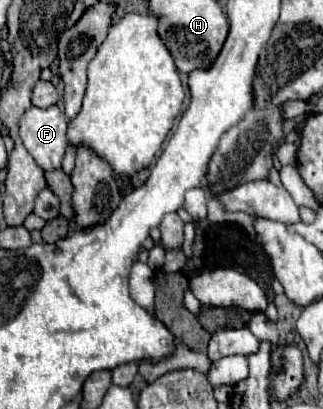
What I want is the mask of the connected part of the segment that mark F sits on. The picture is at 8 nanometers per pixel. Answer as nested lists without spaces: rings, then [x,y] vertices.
[[[31,106],[21,118],[19,118],[19,136],[27,148],[27,152],[33,156],[37,166],[43,172],[59,170],[65,148],[67,148],[67,120],[59,106],[51,106],[47,110],[39,110],[37,106]]]

